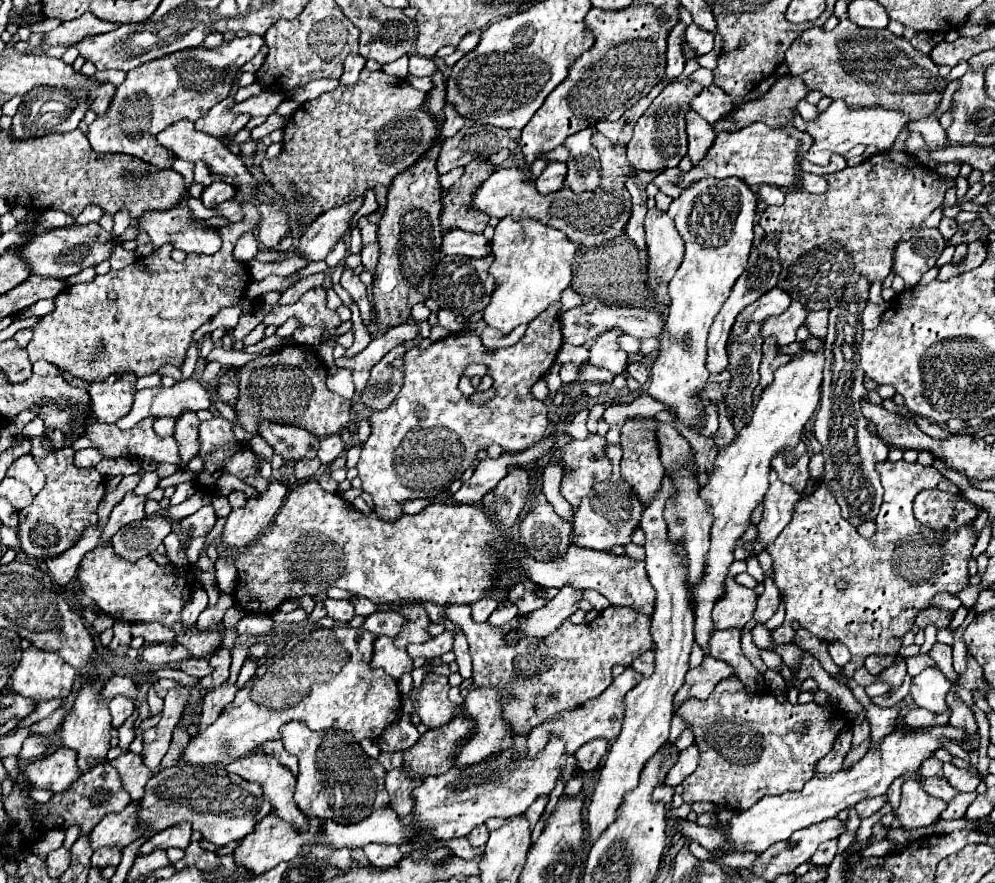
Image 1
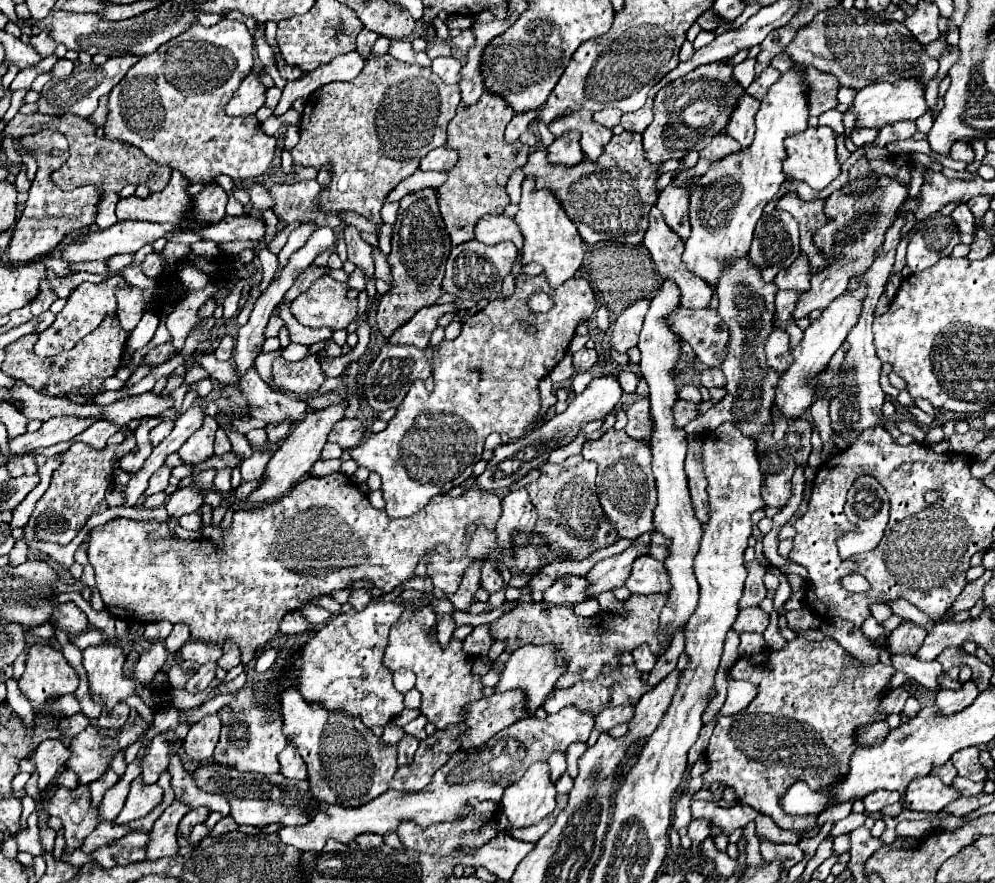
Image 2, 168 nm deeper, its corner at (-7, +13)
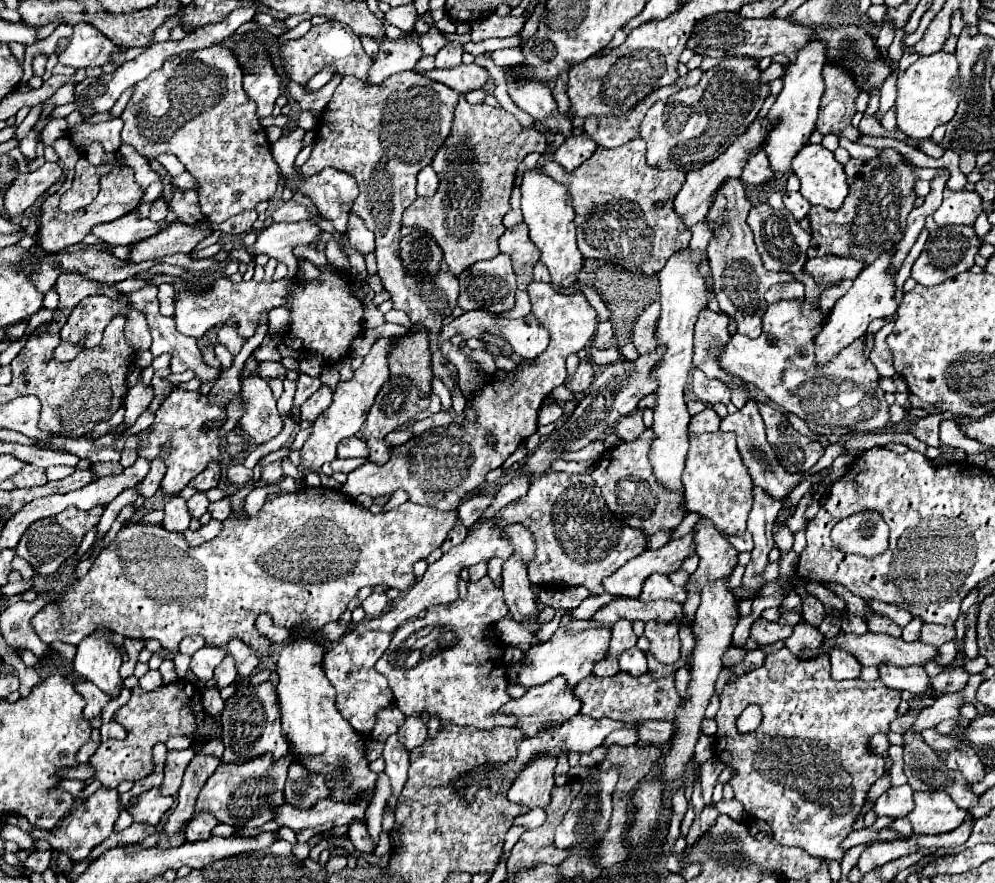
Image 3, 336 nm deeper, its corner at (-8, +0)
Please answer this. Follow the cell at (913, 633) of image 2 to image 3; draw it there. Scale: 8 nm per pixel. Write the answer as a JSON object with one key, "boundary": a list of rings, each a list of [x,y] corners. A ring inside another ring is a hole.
{"boundary":[[[916,617],[916,619],[912,619],[912,621],[904,627],[902,639],[904,639],[904,641],[908,641],[908,643],[918,641],[918,637],[920,637],[920,627],[922,627],[922,621],[920,621],[918,617]]]}

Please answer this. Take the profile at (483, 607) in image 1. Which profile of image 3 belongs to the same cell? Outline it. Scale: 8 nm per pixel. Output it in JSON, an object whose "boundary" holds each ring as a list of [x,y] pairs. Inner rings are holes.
{"boundary":[[[490,559],[488,561],[488,577],[492,579],[492,581],[496,581],[496,585],[500,585],[502,583],[502,559]]]}

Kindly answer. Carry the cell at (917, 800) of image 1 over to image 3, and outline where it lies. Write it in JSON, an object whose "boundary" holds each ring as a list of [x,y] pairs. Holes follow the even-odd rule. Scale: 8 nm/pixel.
{"boundary":[[[944,791],[914,793],[914,811],[908,813],[914,833],[938,835],[944,831],[954,831],[968,815],[960,809]]]}

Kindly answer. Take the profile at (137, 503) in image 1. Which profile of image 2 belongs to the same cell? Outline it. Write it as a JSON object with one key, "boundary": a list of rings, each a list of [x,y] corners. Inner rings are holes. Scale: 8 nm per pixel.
{"boundary":[[[161,466],[149,480],[149,488],[145,490],[145,498],[157,492],[163,492],[169,486],[169,478],[171,478],[171,466]]]}

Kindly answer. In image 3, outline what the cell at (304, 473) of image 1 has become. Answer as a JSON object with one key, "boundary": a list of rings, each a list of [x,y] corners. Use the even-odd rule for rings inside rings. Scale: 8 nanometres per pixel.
{"boundary":[[[334,459],[334,461],[330,463],[330,467],[332,467],[334,471],[350,473],[350,471],[354,471],[356,467],[360,467],[362,463],[366,463],[366,459]]]}

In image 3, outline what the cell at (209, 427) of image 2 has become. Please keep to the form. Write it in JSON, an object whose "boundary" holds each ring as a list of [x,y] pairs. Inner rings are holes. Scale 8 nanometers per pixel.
{"boundary":[[[212,463],[212,467],[206,467],[200,475],[196,475],[190,485],[196,487],[198,491],[206,491],[206,489],[212,489],[218,485],[218,479],[220,479],[220,467],[218,463]]]}

